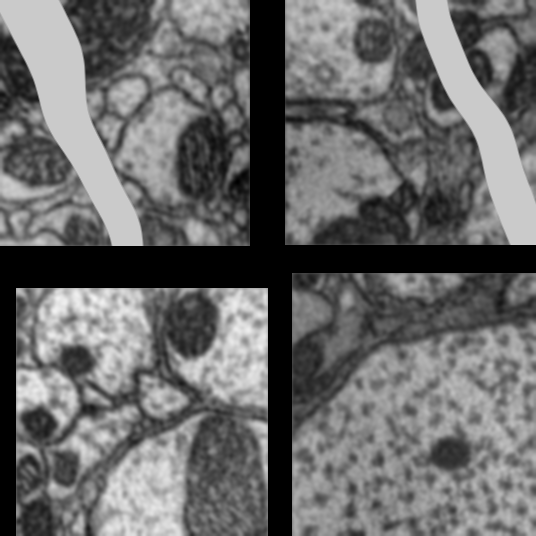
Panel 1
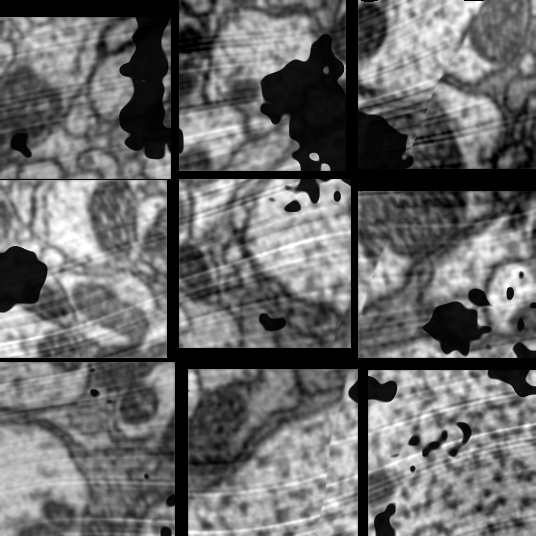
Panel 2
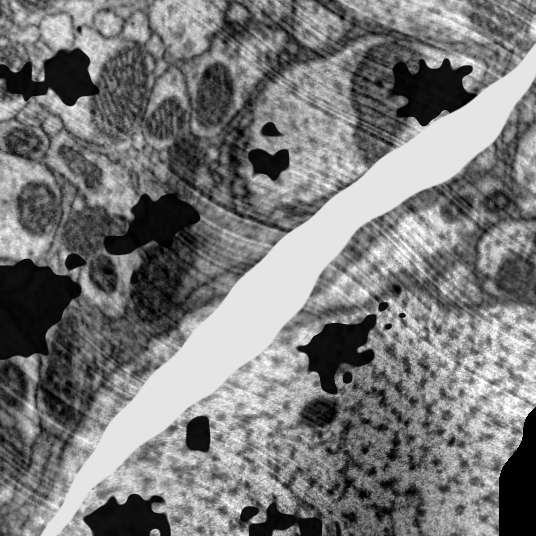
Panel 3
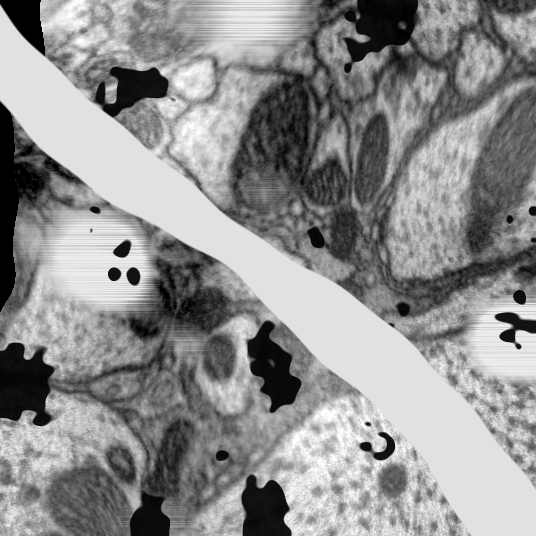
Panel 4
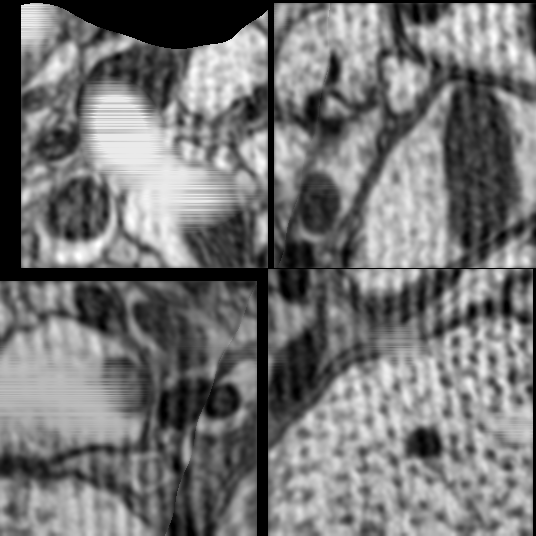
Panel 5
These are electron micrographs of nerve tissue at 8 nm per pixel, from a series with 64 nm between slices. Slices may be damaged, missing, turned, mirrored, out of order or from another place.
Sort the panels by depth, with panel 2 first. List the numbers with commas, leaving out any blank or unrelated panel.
2, 1, 5, 3, 4

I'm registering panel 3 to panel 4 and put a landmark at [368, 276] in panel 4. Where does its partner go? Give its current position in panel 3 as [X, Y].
[210, 219]

